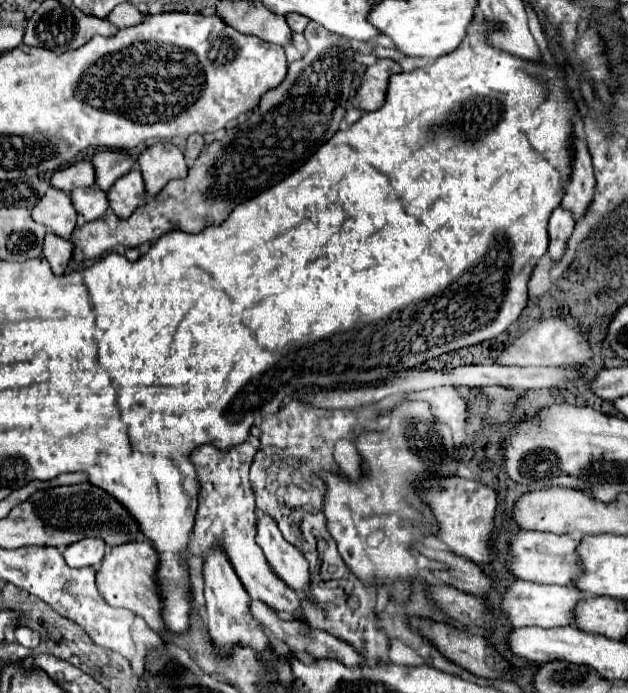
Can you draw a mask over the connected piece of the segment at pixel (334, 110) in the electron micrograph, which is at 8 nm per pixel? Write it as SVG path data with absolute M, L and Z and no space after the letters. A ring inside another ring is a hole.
M309 21L303 35L309 51L289 65L285 81L263 95L257 111L235 129L233 137L209 143L189 167L185 179L169 181L157 197L151 197L145 205L135 209L129 219L119 219L111 213L77 227L73 231L73 259L77 263L99 259L117 245L139 247L173 229L199 233L205 225L219 225L235 205L273 187L309 161L317 147L325 145L339 131L345 111L351 107L349 101L355 91L355 51L349 41L329 33L315 21Z

